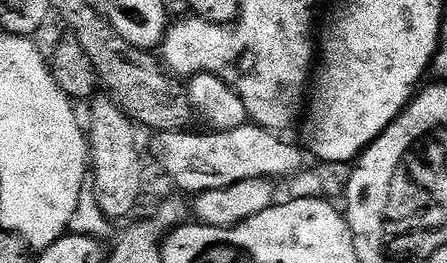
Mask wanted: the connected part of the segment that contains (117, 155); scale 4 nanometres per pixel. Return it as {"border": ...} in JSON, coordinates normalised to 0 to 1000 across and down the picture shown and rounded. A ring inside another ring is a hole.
{"border":[[[224,369],[206,380],[208,426],[195,452],[195,525],[199,532],[199,597],[204,608],[204,677],[213,719],[213,764],[221,764],[221,795],[248,840],[262,833],[286,837],[298,798],[306,787],[306,768],[315,757],[315,707],[324,696],[324,665],[315,654],[315,574],[306,563],[306,498],[295,452],[253,388],[251,373]]]}

